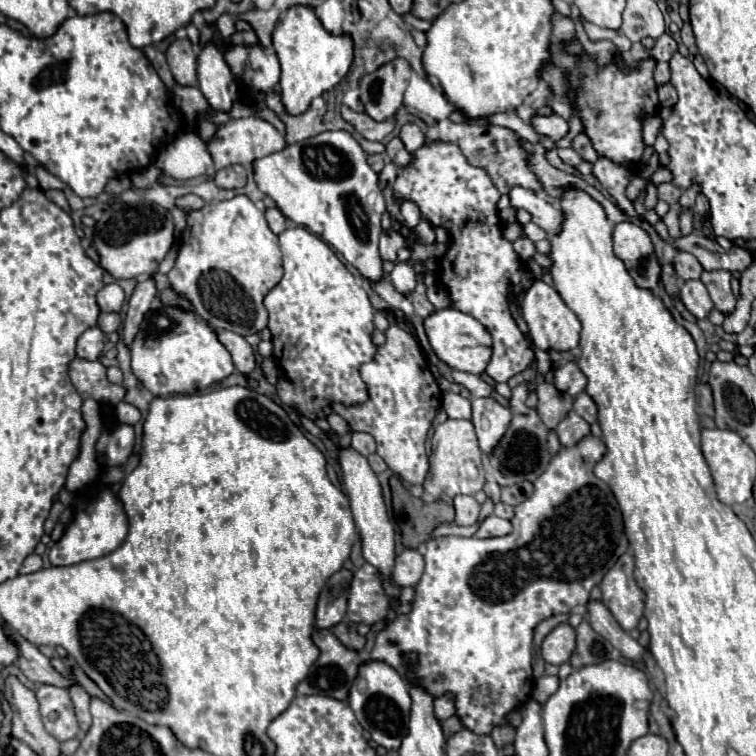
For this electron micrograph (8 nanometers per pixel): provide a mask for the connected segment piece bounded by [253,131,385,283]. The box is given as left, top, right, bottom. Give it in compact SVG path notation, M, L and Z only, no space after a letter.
M319 133L291 145L291 153L273 153L255 161L253 171L259 189L275 199L279 211L287 219L307 227L315 235L323 235L323 241L339 251L363 279L371 283L383 279L379 235L385 199L379 189L377 173L367 163L367 153L351 133Z

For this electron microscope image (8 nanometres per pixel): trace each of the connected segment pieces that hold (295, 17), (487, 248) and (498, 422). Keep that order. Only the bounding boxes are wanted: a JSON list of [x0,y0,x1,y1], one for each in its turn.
[[273,5,353,115],[393,141,535,383],[473,397,511,453]]

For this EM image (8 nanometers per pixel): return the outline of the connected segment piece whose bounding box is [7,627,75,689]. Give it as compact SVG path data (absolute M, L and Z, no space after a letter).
M7 627L9 637L13 637L13 641L17 641L19 649L21 649L21 657L17 659L19 669L23 671L23 675L33 681L33 683L43 683L43 685L55 685L55 687L65 687L69 689L75 681L71 677L65 677L61 673L57 673L51 665L51 661L29 641L25 641L17 631Z

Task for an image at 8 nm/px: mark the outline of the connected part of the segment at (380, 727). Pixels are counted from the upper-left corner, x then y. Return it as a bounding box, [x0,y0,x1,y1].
[347,659,411,753]

